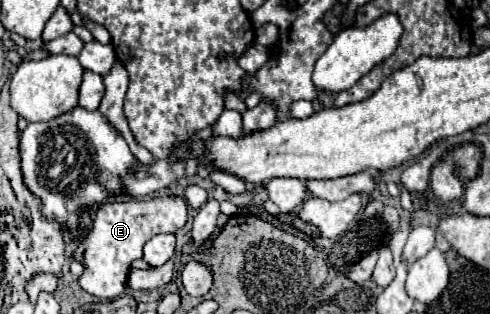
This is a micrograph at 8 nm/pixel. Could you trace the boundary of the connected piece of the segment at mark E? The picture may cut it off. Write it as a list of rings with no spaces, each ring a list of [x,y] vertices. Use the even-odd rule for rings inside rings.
[[[156,198],[156,200],[126,200],[126,202],[104,202],[96,210],[94,230],[76,248],[74,260],[86,266],[80,276],[80,286],[98,298],[116,298],[124,292],[128,280],[128,268],[132,260],[142,256],[142,246],[160,232],[180,230],[186,224],[188,212],[184,198]]]

